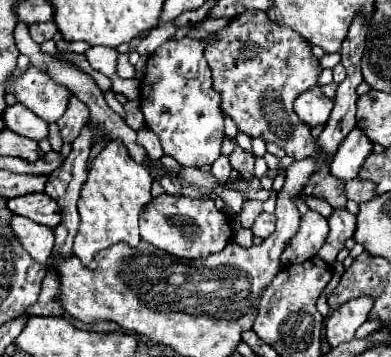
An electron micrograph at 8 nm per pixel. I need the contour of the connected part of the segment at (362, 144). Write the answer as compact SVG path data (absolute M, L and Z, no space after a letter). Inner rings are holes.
M352 130L348 138L338 146L338 152L334 154L330 162L330 174L342 182L348 182L356 178L364 158L372 152L372 142L368 142L366 134L360 134L360 130Z

